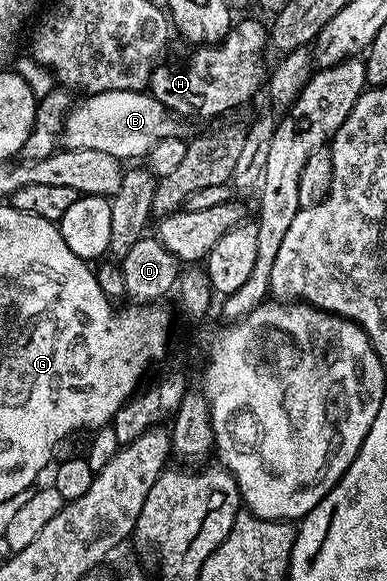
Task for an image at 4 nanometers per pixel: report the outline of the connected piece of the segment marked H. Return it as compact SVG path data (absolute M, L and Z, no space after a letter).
M236 21L218 44L199 44L193 48L186 40L172 41L151 72L149 93L183 120L227 114L249 101L258 90L260 93L265 82L263 49L266 51L268 46L268 27L259 22Z

